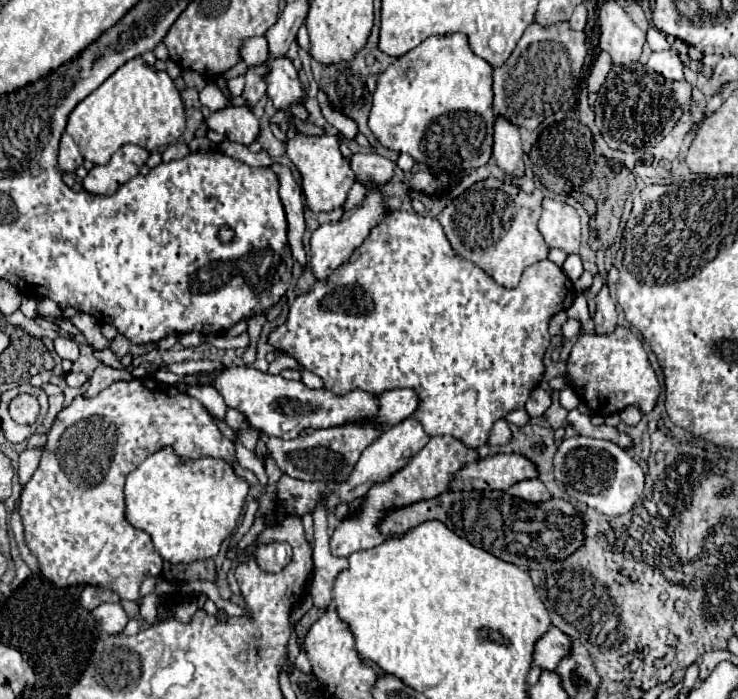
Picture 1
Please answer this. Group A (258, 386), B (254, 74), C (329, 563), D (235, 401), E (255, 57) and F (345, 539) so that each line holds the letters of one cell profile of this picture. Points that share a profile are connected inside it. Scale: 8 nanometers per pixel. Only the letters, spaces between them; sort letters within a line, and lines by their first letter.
A D
B
C
E
F

